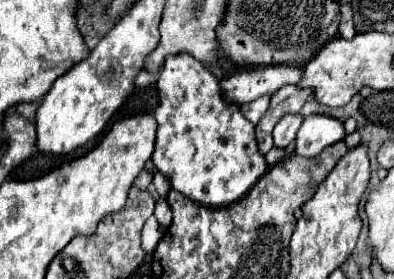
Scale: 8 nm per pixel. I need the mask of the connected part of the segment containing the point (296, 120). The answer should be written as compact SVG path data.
M285 115L279 119L279 123L273 129L273 145L279 149L285 149L291 141L295 141L295 135L303 123L301 115Z

